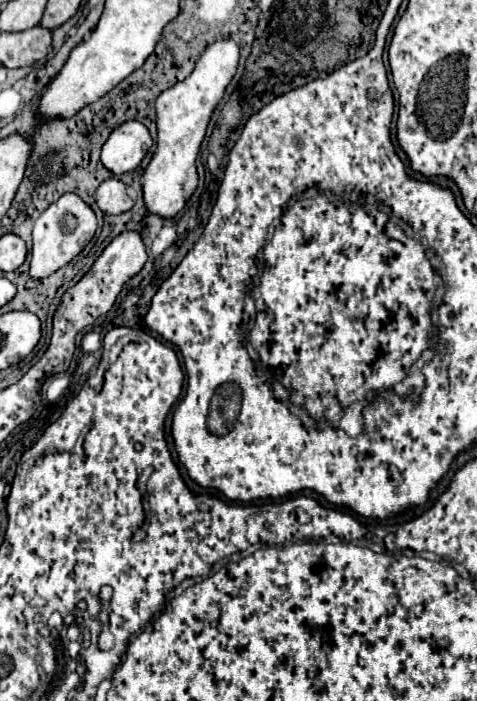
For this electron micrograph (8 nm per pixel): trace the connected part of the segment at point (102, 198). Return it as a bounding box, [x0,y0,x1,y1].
[95,178,133,214]

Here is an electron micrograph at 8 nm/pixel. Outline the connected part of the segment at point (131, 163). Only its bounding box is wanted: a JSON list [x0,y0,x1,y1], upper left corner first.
[101,120,153,176]

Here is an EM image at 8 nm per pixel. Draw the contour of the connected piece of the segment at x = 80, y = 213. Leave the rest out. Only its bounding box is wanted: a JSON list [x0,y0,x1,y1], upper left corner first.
[31,194,97,278]

